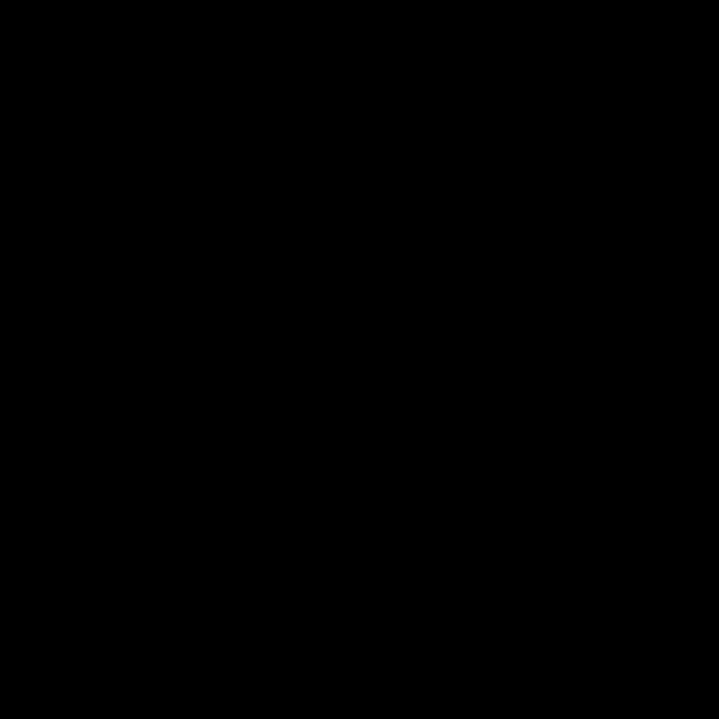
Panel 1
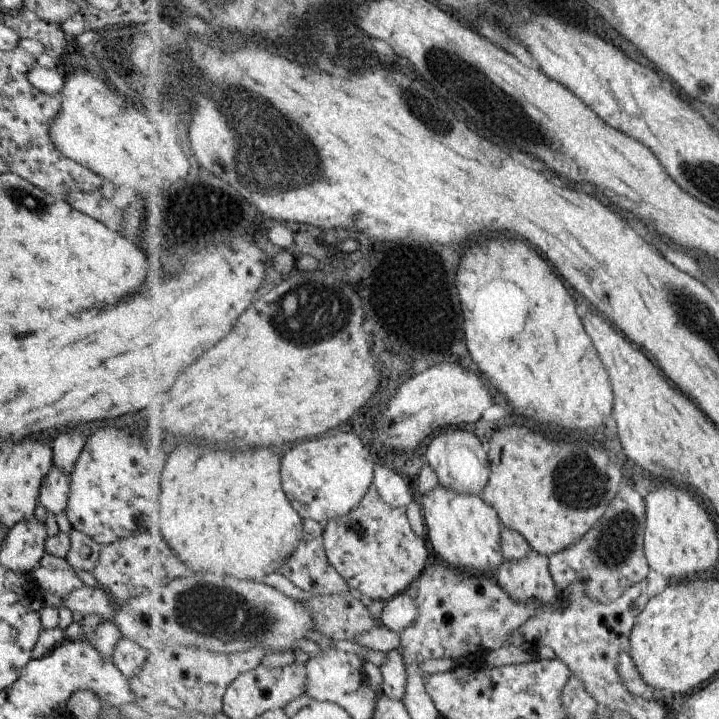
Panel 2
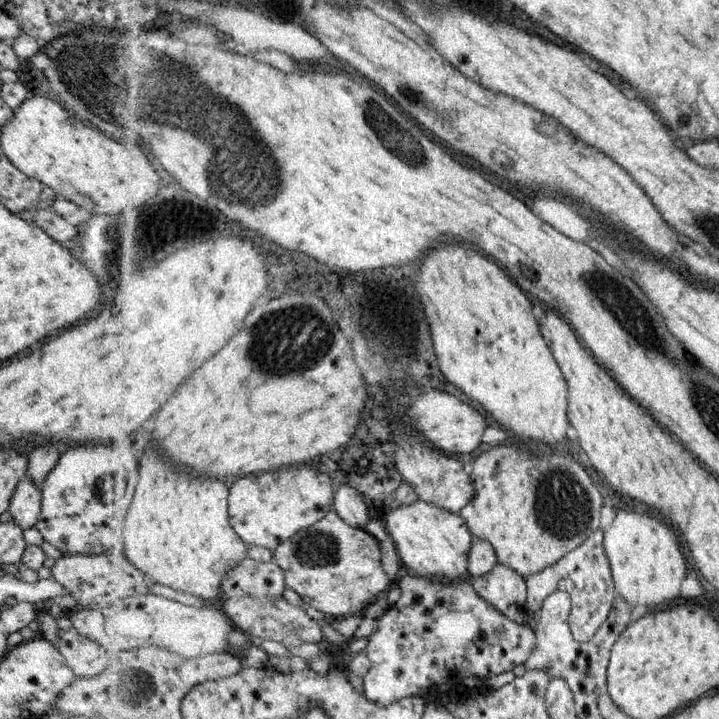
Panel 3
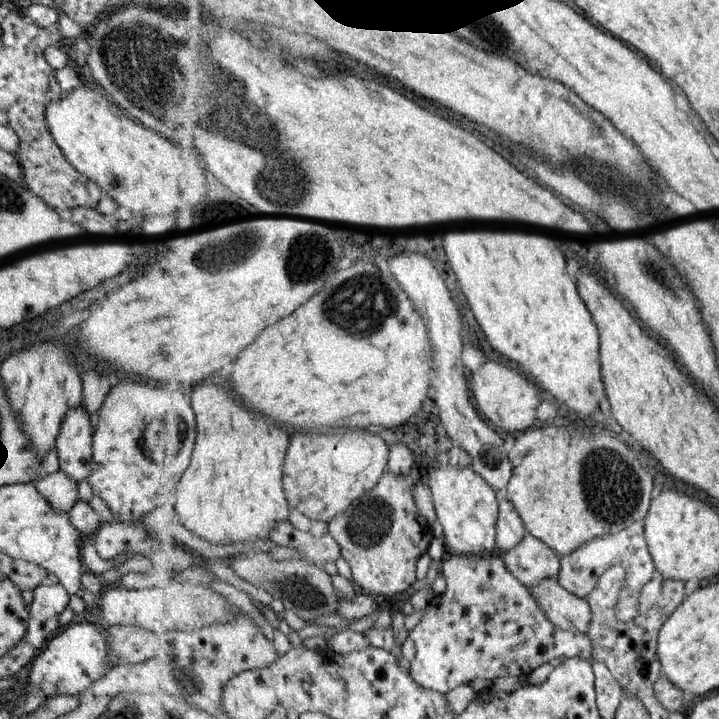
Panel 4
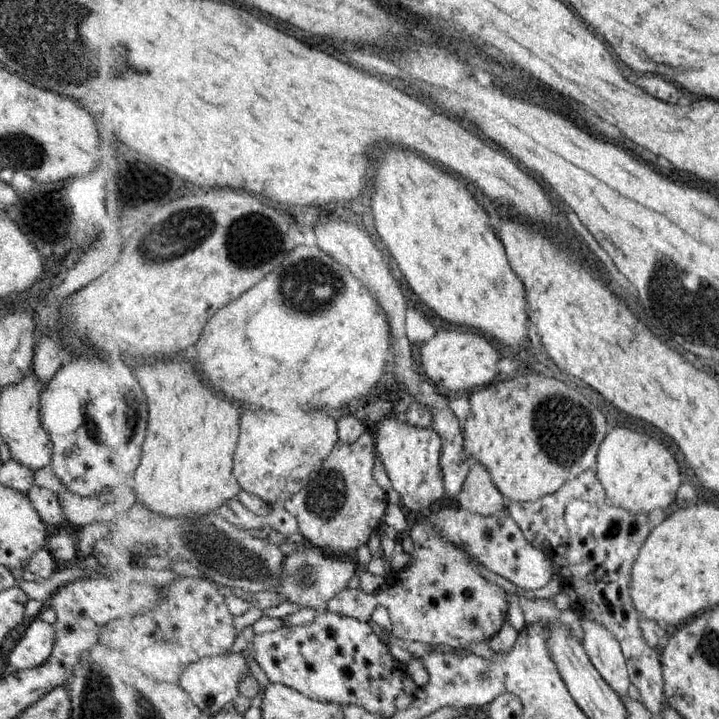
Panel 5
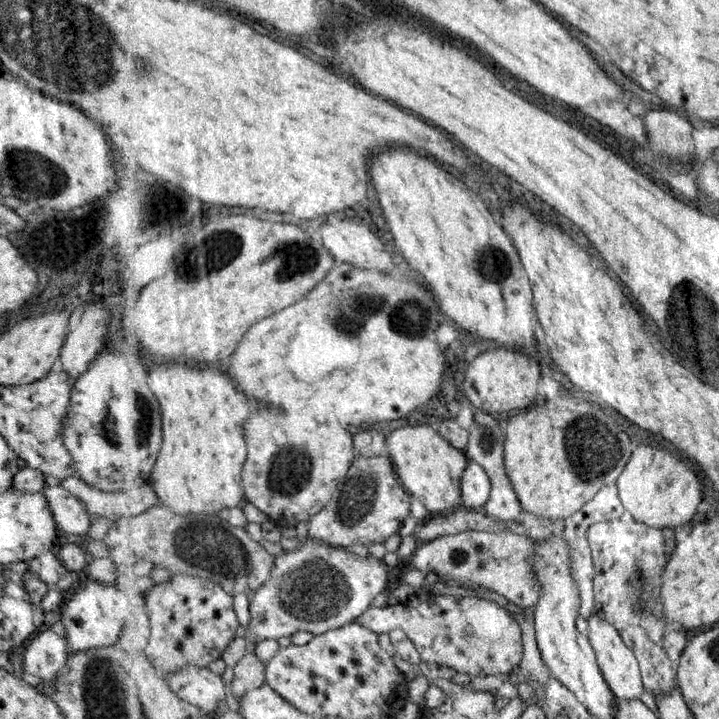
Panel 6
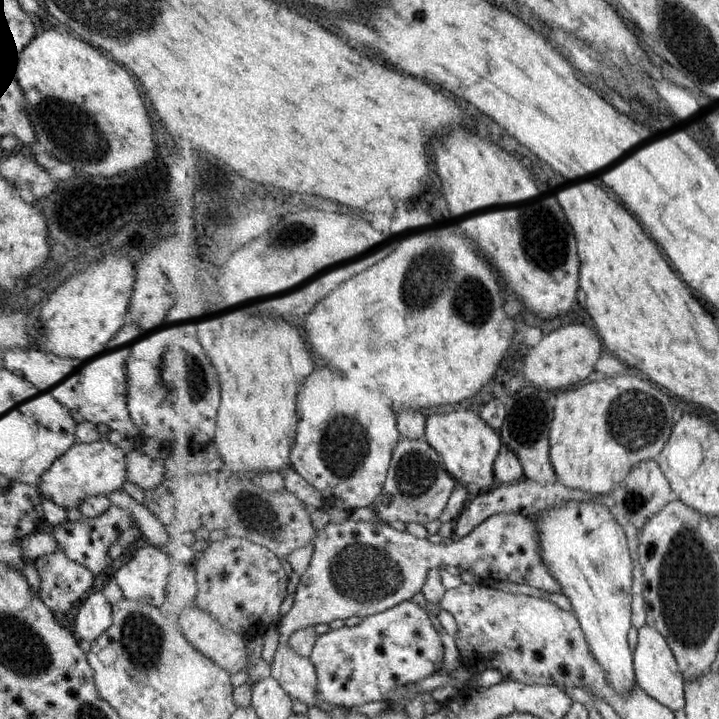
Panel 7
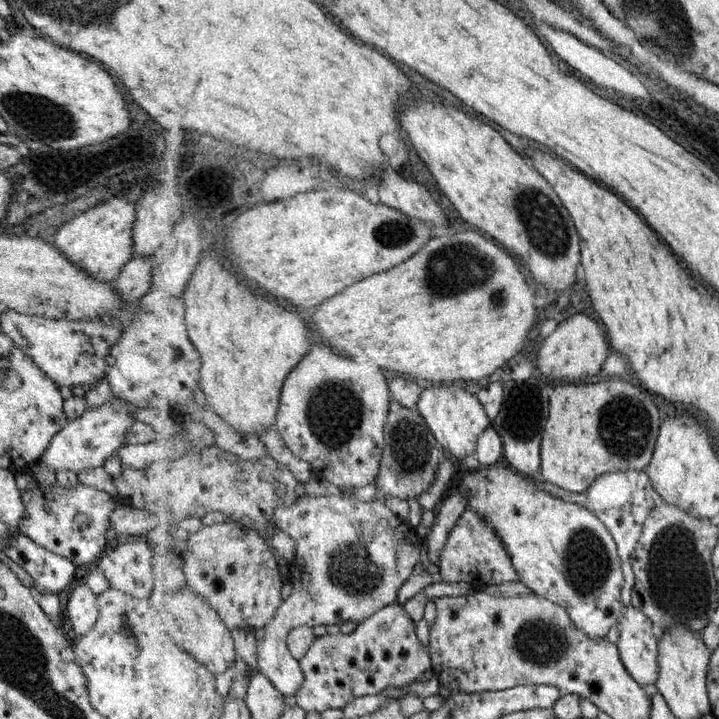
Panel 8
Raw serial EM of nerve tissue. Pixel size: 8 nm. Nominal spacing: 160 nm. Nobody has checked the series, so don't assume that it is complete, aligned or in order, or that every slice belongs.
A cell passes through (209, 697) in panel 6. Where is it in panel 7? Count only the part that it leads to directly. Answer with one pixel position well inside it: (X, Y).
(224, 647)

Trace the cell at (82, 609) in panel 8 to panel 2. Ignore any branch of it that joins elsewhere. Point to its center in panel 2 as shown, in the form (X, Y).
(20, 714)

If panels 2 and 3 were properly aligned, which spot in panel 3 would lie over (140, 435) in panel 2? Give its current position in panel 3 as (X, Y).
(107, 475)

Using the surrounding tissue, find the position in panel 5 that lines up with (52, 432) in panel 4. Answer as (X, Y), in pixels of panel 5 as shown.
(0, 438)

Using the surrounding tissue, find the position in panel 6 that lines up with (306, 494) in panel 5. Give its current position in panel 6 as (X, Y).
(320, 515)

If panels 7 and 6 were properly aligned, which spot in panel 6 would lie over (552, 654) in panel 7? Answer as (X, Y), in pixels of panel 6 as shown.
(511, 654)

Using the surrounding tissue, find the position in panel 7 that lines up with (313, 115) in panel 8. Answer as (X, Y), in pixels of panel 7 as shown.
(323, 139)

